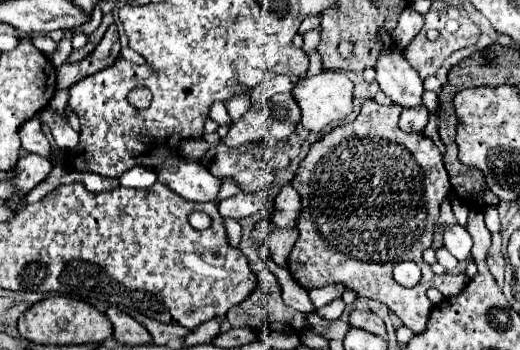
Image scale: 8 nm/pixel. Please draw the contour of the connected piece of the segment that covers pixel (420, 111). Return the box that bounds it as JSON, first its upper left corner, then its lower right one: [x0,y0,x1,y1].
[400,106,428,132]

